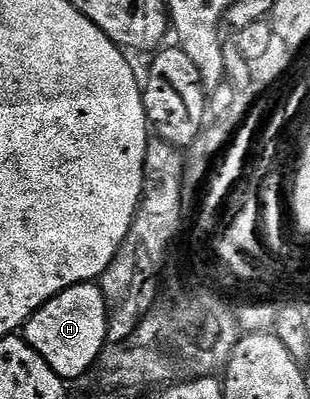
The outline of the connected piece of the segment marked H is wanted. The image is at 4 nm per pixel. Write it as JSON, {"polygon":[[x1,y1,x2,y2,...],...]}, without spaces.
{"polygon":[[97,281,81,282,78,286,68,288,52,300,48,300,27,320,24,327,26,343,42,357,44,361,64,380,83,379,93,369,97,358,108,343,110,309,106,302,107,291]]}

